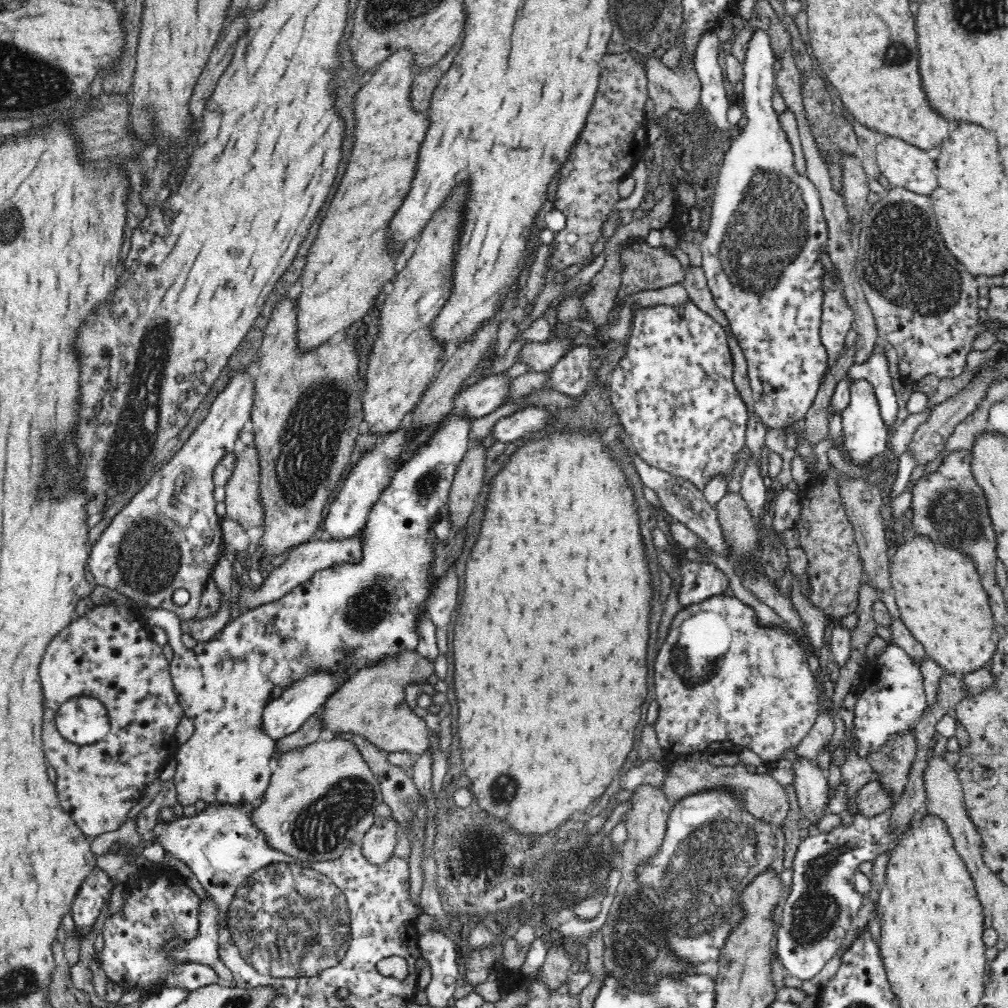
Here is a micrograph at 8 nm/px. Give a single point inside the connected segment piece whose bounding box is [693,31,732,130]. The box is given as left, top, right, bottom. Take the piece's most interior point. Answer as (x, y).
(713, 99)

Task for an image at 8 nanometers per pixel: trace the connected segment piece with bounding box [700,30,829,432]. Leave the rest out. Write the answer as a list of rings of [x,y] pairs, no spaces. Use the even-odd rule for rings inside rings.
[[[758,30],[752,35],[745,53],[743,63],[743,90],[742,96],[745,104],[745,114],[747,116],[746,124],[740,134],[736,136],[725,153],[722,166],[718,170],[718,178],[712,204],[710,204],[710,226],[706,232],[706,238],[700,242],[700,252],[702,253],[702,270],[704,270],[707,279],[707,287],[712,293],[712,297],[717,306],[724,313],[726,320],[730,325],[730,331],[736,338],[743,355],[747,361],[748,378],[752,388],[753,410],[764,426],[765,432],[770,429],[786,430],[798,420],[804,420],[808,409],[812,406],[816,398],[818,389],[821,387],[825,376],[828,374],[829,352],[826,352],[826,346],[822,345],[822,333],[820,333],[822,305],[824,300],[824,283],[823,278],[826,275],[825,268],[821,262],[823,252],[828,248],[828,221],[824,215],[822,200],[818,193],[818,188],[806,176],[801,175],[794,167],[794,153],[792,146],[788,141],[786,132],[782,129],[778,120],[778,113],[772,107],[772,88],[774,88],[774,50],[770,42],[768,33]]]

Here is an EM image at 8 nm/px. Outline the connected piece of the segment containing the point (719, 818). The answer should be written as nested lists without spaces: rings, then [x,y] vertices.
[[[704,791],[701,793],[694,793],[693,795],[687,796],[682,800],[678,801],[678,804],[671,808],[672,814],[667,820],[667,829],[665,832],[665,837],[662,846],[659,848],[657,855],[645,865],[637,868],[637,881],[642,884],[649,884],[653,886],[655,892],[662,899],[662,904],[664,907],[663,918],[660,922],[660,926],[665,930],[667,936],[668,948],[674,952],[674,955],[679,956],[681,960],[689,962],[690,964],[702,964],[703,962],[716,962],[719,960],[722,947],[724,946],[728,934],[732,932],[733,928],[738,926],[738,922],[742,919],[742,909],[740,909],[740,892],[752,882],[752,878],[756,878],[766,866],[770,866],[774,862],[774,856],[776,856],[776,839],[774,838],[775,827],[768,824],[762,819],[755,818],[750,815],[750,812],[745,812],[739,806],[738,801],[736,801],[736,795],[728,793],[728,791]]]

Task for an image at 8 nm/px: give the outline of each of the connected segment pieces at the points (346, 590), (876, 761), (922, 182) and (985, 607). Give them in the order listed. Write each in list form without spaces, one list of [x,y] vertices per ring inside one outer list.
[[[460,417],[450,419],[445,424],[445,427],[442,427],[423,447],[417,450],[417,453],[407,463],[404,463],[400,467],[394,479],[391,480],[389,487],[382,493],[381,498],[378,499],[378,502],[373,506],[373,510],[367,516],[367,523],[364,526],[364,530],[362,530],[362,544],[360,544],[362,545],[362,558],[358,562],[340,562],[340,564],[334,564],[330,568],[315,572],[311,579],[295,586],[292,592],[285,594],[280,600],[277,600],[277,603],[265,604],[240,614],[230,621],[214,639],[196,643],[196,646],[191,649],[184,647],[182,643],[181,620],[178,619],[176,614],[164,609],[139,609],[137,616],[144,624],[150,628],[158,626],[158,628],[162,628],[167,634],[167,644],[170,645],[173,651],[173,659],[169,663],[169,672],[173,678],[174,693],[178,698],[178,703],[182,706],[184,715],[194,724],[194,734],[192,734],[192,737],[186,744],[182,744],[182,746],[177,748],[174,756],[177,766],[173,781],[177,790],[177,802],[180,802],[182,807],[195,805],[200,799],[207,806],[246,807],[247,805],[252,806],[255,800],[262,798],[267,786],[270,784],[271,774],[274,771],[273,755],[275,743],[266,734],[263,734],[262,729],[258,729],[258,726],[262,724],[264,710],[271,700],[274,689],[288,690],[294,684],[298,684],[298,682],[306,680],[306,677],[314,676],[314,674],[318,674],[322,670],[325,671],[325,674],[337,674],[348,677],[356,674],[364,667],[379,665],[388,657],[397,657],[404,651],[417,650],[419,643],[417,626],[419,625],[419,620],[424,615],[428,617],[427,600],[439,583],[439,579],[433,575],[433,570],[431,569],[433,567],[433,552],[436,546],[436,543],[434,543],[436,537],[433,528],[447,514],[447,502],[449,500],[451,484],[453,483],[454,476],[456,476],[458,465],[470,446],[468,438],[470,424],[471,422],[468,419],[460,419]]]
[[[911,732],[890,740],[880,748],[880,752],[867,758],[872,767],[872,778],[880,783],[884,791],[888,791],[892,804],[897,803],[905,789],[916,752],[917,740],[914,732]]]
[[[886,137],[876,146],[877,164],[892,188],[902,187],[929,196],[938,186],[936,163],[921,148],[896,137]]]
[[[915,534],[911,541],[898,546],[892,556],[890,580],[901,620],[926,648],[928,658],[936,661],[948,674],[962,676],[975,672],[993,657],[998,644],[998,631],[992,622],[992,612],[988,596],[980,584],[980,576],[974,568],[974,562],[964,552],[938,544],[933,538]]]

